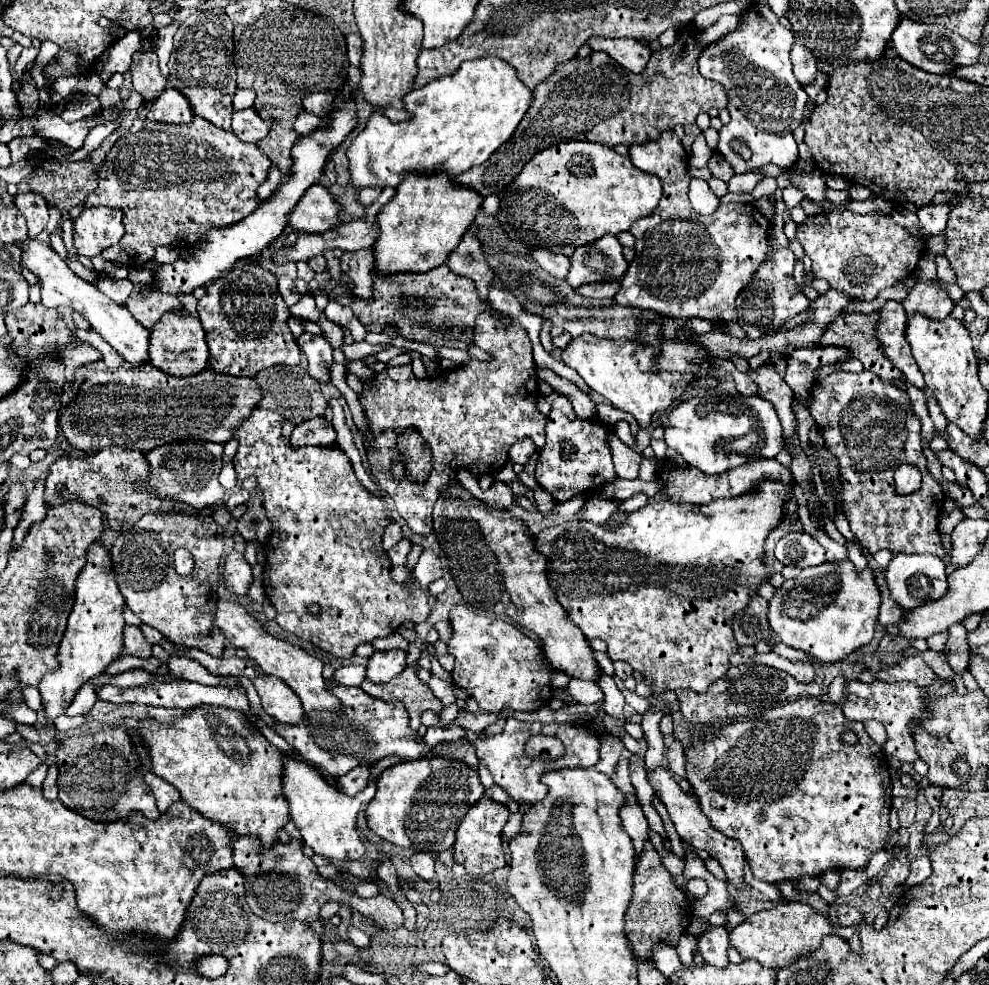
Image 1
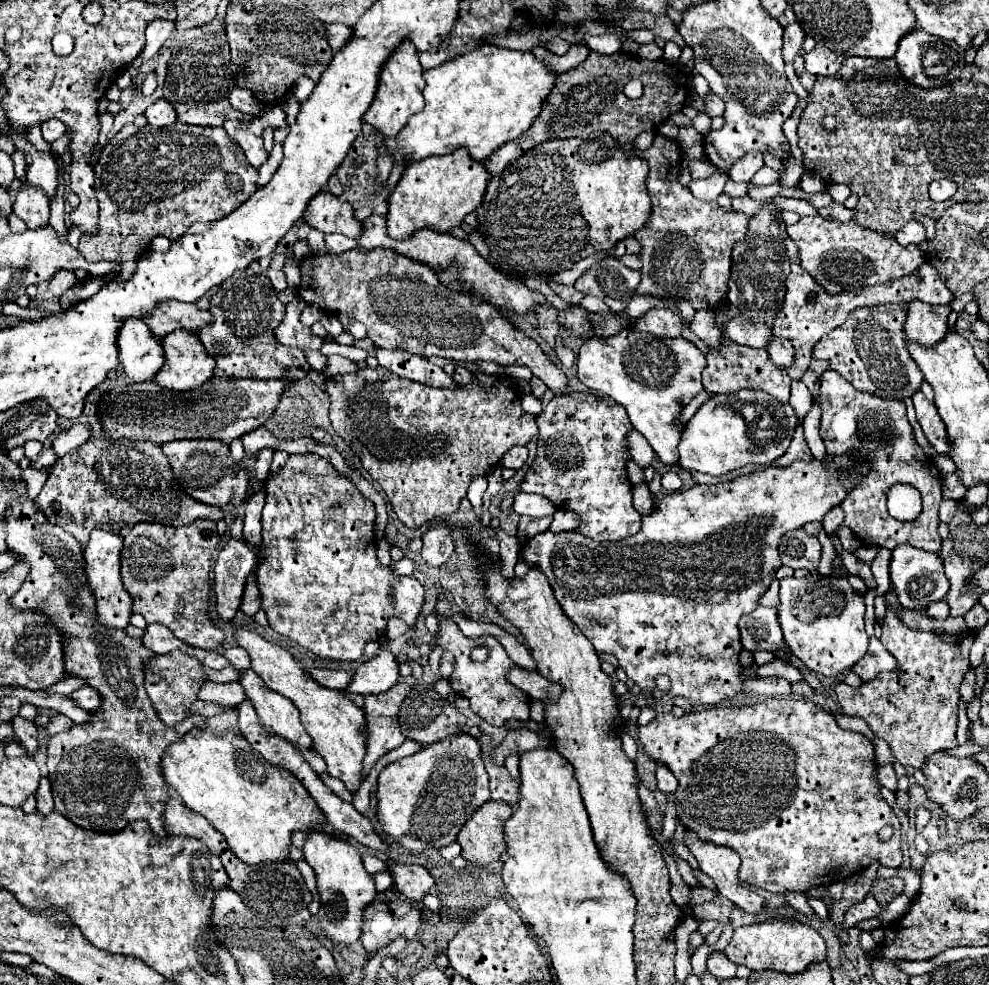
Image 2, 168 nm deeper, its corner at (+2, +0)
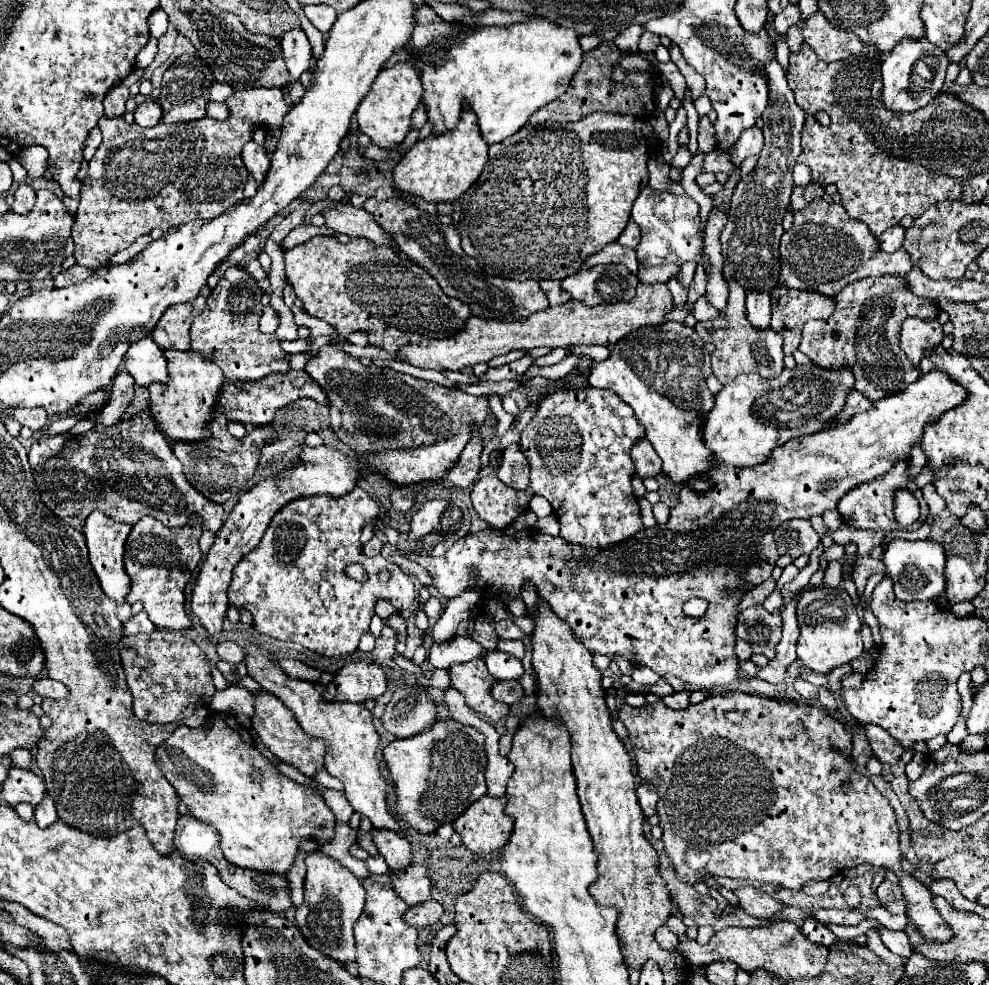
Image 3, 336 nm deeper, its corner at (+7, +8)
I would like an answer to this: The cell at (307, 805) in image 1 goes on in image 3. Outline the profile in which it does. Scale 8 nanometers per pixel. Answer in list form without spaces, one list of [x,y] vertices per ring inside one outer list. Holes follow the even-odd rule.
[[[321,849],[307,853],[305,865],[307,865],[305,903],[301,907],[297,907],[295,925],[301,929],[307,943],[311,947],[315,947],[317,951],[321,951],[323,955],[327,955],[339,963],[355,961],[353,925],[357,923],[357,919],[365,907],[367,891],[363,889],[363,881],[359,877],[355,877],[339,861],[325,855]]]

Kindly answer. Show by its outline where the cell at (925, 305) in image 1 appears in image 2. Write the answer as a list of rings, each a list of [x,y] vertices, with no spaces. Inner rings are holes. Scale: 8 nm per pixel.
[[[912,301],[908,305],[908,319],[906,319],[906,339],[916,345],[932,347],[942,341],[948,333],[948,313],[950,307],[946,305],[924,305],[922,301]]]

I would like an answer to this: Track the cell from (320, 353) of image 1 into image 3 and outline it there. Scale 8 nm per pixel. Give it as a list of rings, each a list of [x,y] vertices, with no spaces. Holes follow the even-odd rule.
[[[267,305],[263,309],[263,317],[259,321],[259,329],[261,329],[261,333],[275,333],[277,327],[279,327],[279,313],[271,305]]]

